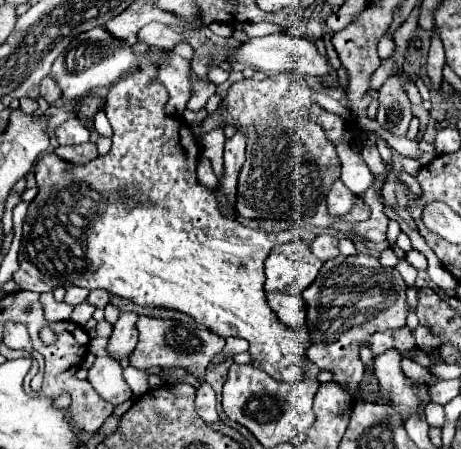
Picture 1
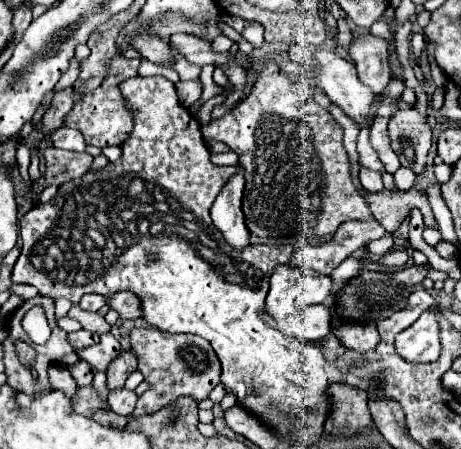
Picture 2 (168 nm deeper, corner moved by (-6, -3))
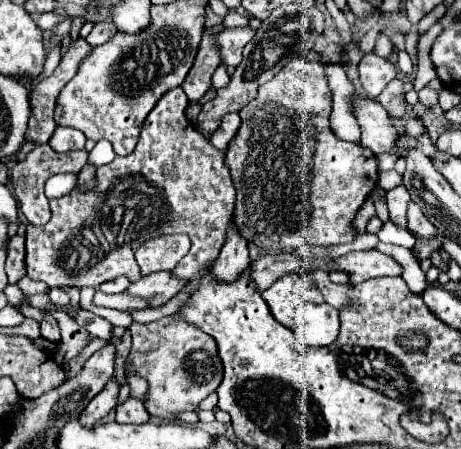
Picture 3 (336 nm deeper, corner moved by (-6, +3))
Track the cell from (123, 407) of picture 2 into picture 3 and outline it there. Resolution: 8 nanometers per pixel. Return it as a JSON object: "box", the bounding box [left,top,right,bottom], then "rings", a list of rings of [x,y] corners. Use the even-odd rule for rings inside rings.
{"box":[116,398,150,424],"rings":[[[130,398],[128,402],[124,402],[116,408],[116,422],[120,422],[120,424],[146,424],[146,422],[150,422],[150,414],[146,412],[146,408],[140,400]]]}

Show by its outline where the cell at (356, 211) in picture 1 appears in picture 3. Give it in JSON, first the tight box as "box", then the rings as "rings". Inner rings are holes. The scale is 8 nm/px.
{"box":[226,52,378,252],"rings":[[[310,52],[308,56],[298,56],[294,60],[290,60],[270,82],[262,84],[258,88],[256,98],[244,106],[244,110],[240,112],[242,124],[240,130],[236,132],[236,136],[230,140],[228,148],[226,148],[226,166],[230,170],[234,188],[236,188],[236,206],[234,206],[234,222],[240,230],[240,234],[256,244],[258,248],[266,248],[266,250],[282,250],[282,252],[290,252],[302,246],[324,246],[324,244],[340,244],[340,242],[352,242],[354,240],[354,230],[352,230],[352,220],[358,212],[358,208],[364,204],[364,200],[370,196],[370,192],[376,188],[378,184],[378,174],[376,174],[376,156],[362,148],[356,146],[352,142],[344,142],[340,140],[332,130],[330,130],[330,122],[328,116],[332,112],[332,92],[328,86],[328,78],[326,78],[326,70],[324,70],[324,60],[318,52]]]}

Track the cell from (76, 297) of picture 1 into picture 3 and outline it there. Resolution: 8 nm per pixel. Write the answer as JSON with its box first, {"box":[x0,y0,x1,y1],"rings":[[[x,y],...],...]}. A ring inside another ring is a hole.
{"box":[92,290,146,312],"rings":[[[96,290],[92,304],[104,306],[104,308],[114,308],[114,310],[124,310],[124,312],[134,312],[134,310],[146,308],[146,302],[142,302],[142,298],[134,298],[130,292],[104,294],[104,292]]]}

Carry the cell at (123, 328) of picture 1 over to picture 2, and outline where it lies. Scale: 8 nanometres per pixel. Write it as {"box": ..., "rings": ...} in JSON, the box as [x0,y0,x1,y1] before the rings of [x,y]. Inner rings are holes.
{"box":[106,348,136,390],"rings":[[[128,348],[128,350],[122,350],[112,362],[110,362],[110,368],[106,370],[108,374],[108,388],[114,390],[114,388],[122,388],[126,378],[136,370],[136,356],[134,356],[134,350]]]}

